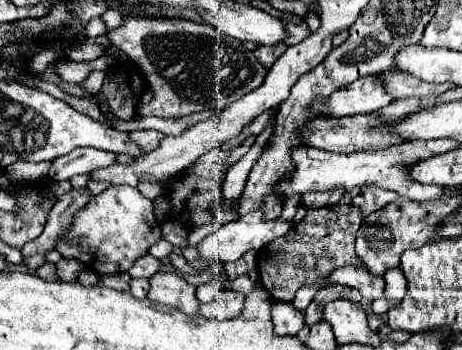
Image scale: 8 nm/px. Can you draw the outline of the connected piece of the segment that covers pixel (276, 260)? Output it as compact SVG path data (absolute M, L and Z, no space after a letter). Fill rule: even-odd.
M341 200L331 206L309 209L303 221L291 227L287 237L277 237L269 245L265 245L257 255L257 271L261 285L269 291L269 295L277 301L291 303L297 289L307 283L323 283L323 277L337 267L345 265L361 265L355 257L355 233L359 231L361 219L369 213L363 207L341 205ZM291 261L291 263L289 263Z

